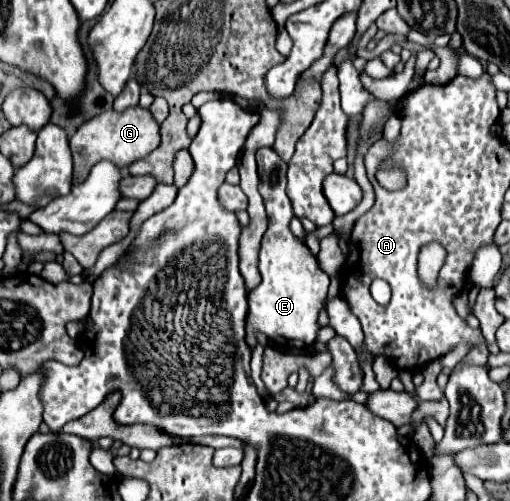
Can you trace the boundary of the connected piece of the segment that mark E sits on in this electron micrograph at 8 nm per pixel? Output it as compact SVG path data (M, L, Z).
M258 148L256 162L260 176L258 190L266 206L268 230L260 248L262 282L248 296L250 314L246 322L246 342L256 342L256 332L260 330L272 342L279 341L284 349L307 349L316 342L320 330L318 312L324 308L330 278L320 270L310 250L290 232L290 220L294 212L290 198L286 196L286 162L272 148Z

